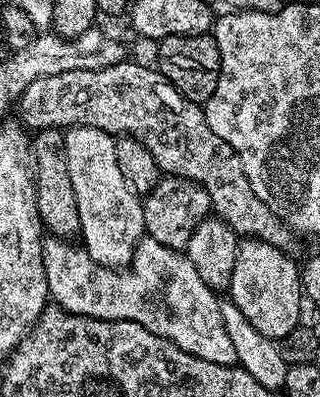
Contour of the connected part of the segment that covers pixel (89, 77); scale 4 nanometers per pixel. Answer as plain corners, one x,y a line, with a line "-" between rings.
123,62
116,66
108,66
100,70
68,70
68,74
52,74
48,78
36,78
32,86
24,90
24,94
16,101
16,116
27,129
41,130
57,128
69,130
83,124
96,130
104,130
109,136
131,136
139,140
156,158
159,169
168,176
183,176
186,180
194,180
201,188
208,190
210,207
239,237
252,240
263,240
276,246
282,252
293,253
294,247
300,243
299,237
271,210
252,190
248,178
244,174
244,166
240,158
220,138
220,134
212,134
212,126
208,126
206,114
201,104
193,104
176,86
171,84
157,67
145,68
142,64

